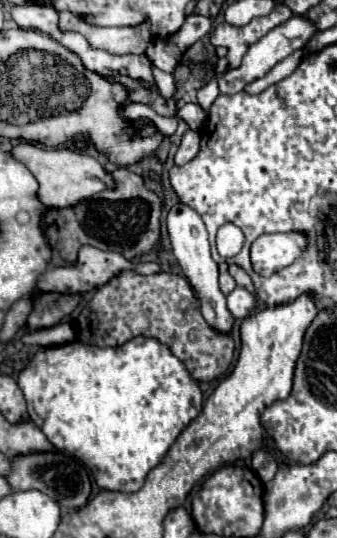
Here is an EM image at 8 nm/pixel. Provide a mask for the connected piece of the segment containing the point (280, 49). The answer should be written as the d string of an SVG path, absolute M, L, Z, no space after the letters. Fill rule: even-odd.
M293 16L289 22L285 22L285 24L277 26L277 28L273 28L269 34L265 34L259 42L255 42L255 44L247 50L247 54L243 56L243 62L241 62L239 68L233 68L233 70L229 68L227 72L223 72L223 76L217 80L221 94L241 92L249 82L253 82L253 80L265 76L277 62L285 60L291 52L303 48L313 34L315 34L315 26L313 26L307 18L303 18L303 16Z

